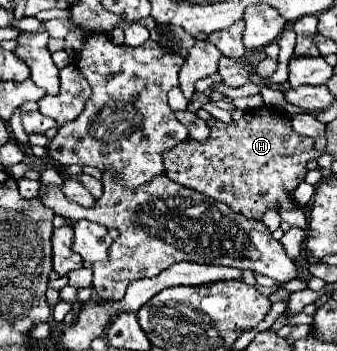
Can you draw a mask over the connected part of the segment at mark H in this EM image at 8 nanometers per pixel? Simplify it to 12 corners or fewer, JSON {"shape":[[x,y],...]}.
{"shape":[[269,106],[210,119],[164,175],[256,221],[296,209],[312,139]]}

